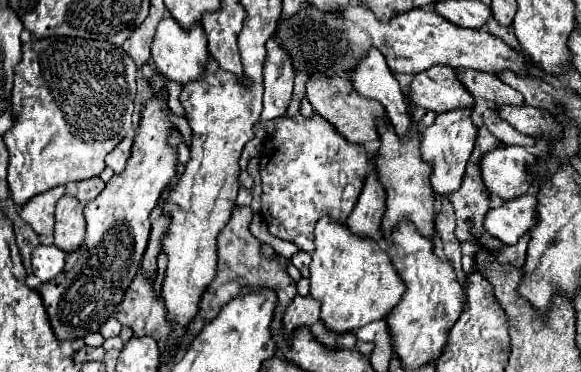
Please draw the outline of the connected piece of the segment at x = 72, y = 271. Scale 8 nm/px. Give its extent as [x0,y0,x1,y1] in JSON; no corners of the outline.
[36,95,178,341]

